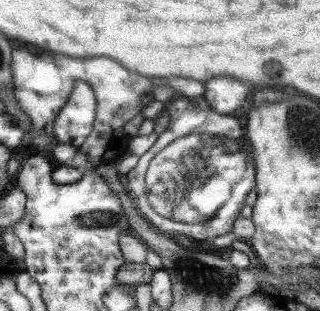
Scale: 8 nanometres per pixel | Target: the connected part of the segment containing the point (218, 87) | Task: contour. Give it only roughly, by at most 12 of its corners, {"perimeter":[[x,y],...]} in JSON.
{"perimeter":[[233,76],[207,80],[203,98],[211,110],[239,108],[249,86]]}

